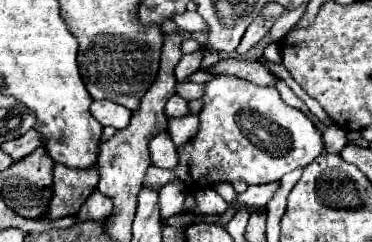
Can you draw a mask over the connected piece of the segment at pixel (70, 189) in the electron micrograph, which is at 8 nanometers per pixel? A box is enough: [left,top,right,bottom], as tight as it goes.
[42,164,100,220]

